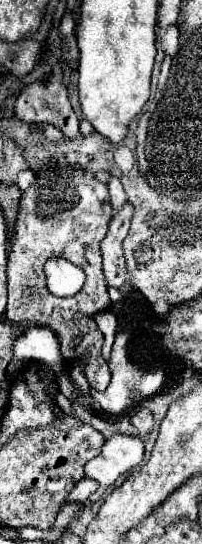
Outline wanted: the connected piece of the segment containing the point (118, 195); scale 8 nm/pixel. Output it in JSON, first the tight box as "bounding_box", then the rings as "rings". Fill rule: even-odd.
{"bounding_box":[107,178,127,212],"rings":[[[111,178],[107,186],[109,186],[109,196],[111,196],[113,212],[117,212],[117,208],[121,208],[121,206],[127,202],[127,196],[125,196],[125,190],[123,190],[123,184],[121,184],[117,178]]]}

